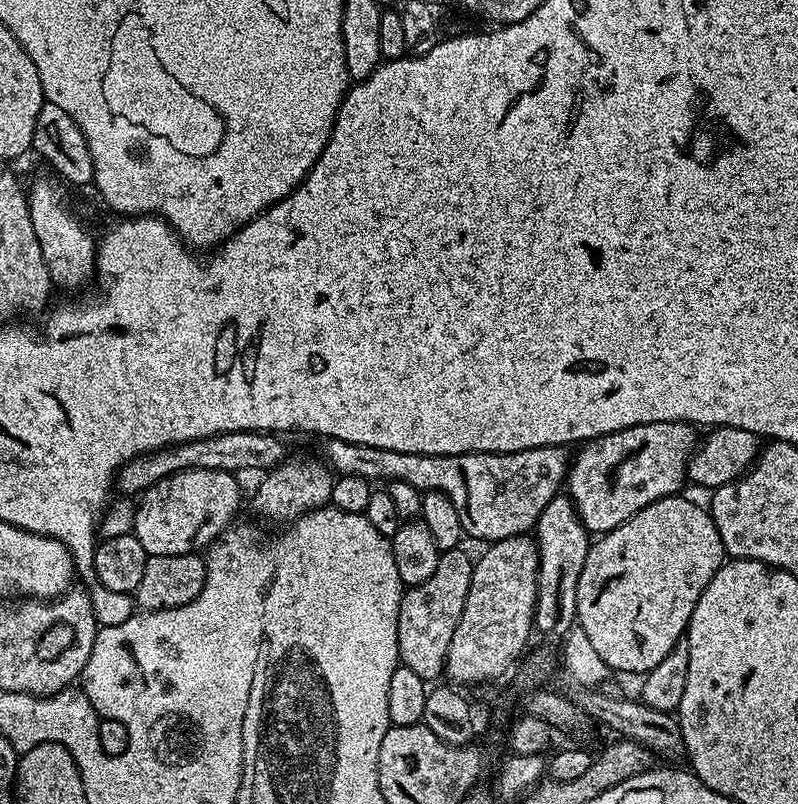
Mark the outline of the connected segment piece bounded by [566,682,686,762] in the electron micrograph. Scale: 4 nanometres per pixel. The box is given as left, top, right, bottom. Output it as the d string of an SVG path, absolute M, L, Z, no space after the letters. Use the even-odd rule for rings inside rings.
M569 683L566 688L566 695L585 712L591 716L593 721L605 724L608 728L616 731L617 737L625 740L636 740L642 746L646 746L653 757L662 759L664 762L680 762L685 759L684 739L680 733L680 726L675 715L654 710L650 705L641 702L639 699L619 700L616 696L607 696L604 690L597 690L595 687L584 687L578 683Z

